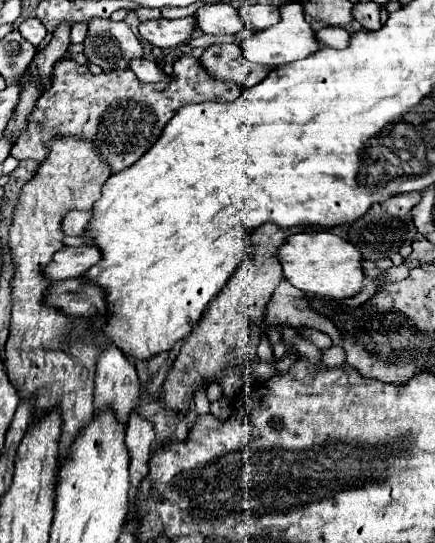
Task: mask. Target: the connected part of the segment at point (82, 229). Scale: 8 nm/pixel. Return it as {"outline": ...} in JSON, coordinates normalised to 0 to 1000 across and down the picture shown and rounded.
{"outline":[[[163,389],[163,392],[154,392],[154,403],[145,403],[145,425],[149,425],[149,433],[163,433],[163,436],[195,433],[205,407],[209,407],[209,392]]]}

